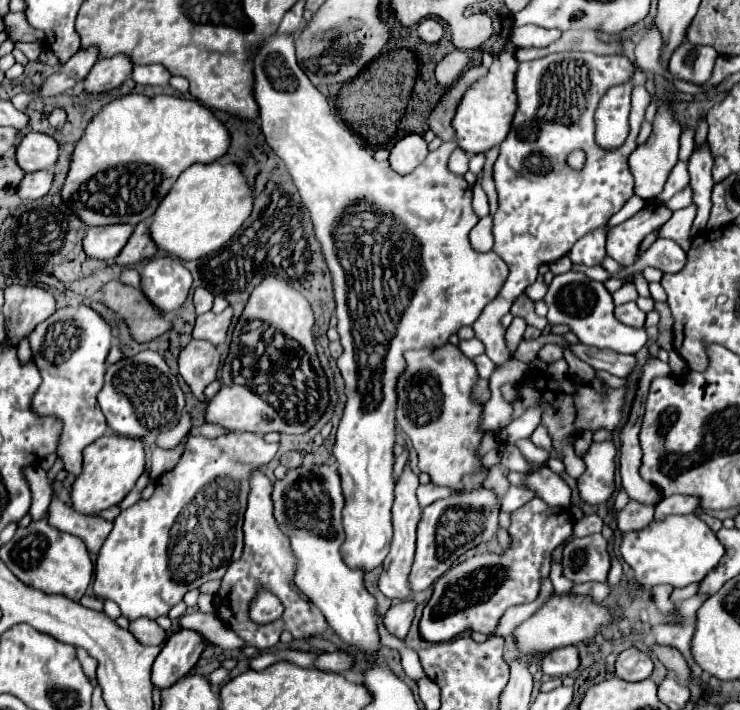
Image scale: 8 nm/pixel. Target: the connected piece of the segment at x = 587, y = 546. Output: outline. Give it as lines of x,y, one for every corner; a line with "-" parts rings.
602,534
574,538
562,552
564,576
574,584
604,582
610,570
608,542

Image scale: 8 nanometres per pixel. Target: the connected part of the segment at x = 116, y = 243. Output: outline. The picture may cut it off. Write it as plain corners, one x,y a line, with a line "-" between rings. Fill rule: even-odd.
130,224
90,228
82,240
86,256
102,262
112,262
112,258
116,258
120,250
126,246
132,230
134,228

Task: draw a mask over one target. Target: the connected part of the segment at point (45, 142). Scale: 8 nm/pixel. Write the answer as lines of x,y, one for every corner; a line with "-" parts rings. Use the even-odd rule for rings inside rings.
30,132
16,146
16,164
24,172
54,168
58,158
58,142
42,132

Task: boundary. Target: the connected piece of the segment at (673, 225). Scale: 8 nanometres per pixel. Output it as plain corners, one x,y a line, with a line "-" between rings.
694,204
688,206
688,208
682,208
678,212
674,212
672,218
662,226
660,236
666,236
666,238
676,240
681,248
687,252
693,240
691,228
692,222
694,222
694,216
696,216
696,206

